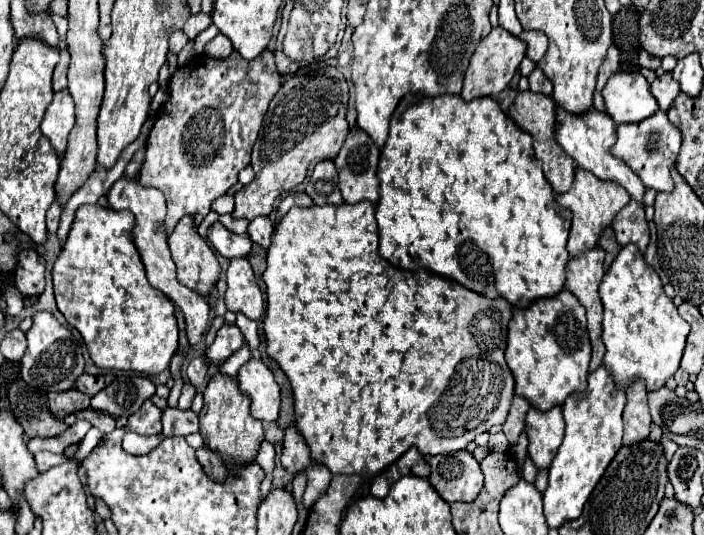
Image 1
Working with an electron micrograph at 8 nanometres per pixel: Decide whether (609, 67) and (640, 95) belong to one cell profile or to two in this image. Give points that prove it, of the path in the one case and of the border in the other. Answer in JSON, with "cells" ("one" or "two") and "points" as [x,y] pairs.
{"cells":"two","points":[[601,92],[602,88],[604,87],[604,84],[606,83],[606,80],[609,77],[611,77],[613,73],[616,73],[618,70],[620,70]]}

